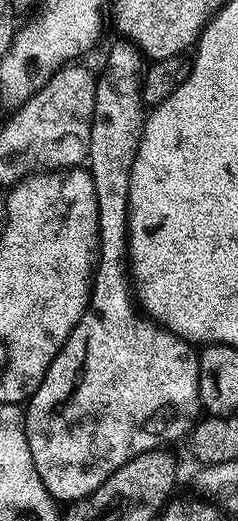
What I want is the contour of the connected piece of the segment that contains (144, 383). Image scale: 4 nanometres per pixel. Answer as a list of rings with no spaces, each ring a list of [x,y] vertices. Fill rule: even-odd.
[[[116,41],[116,44],[108,51],[108,64],[104,72],[96,79],[96,96],[94,97],[94,117],[90,129],[90,149],[86,160],[86,170],[92,174],[94,181],[94,193],[98,196],[98,237],[100,246],[94,260],[94,274],[92,276],[92,293],[88,297],[88,307],[82,313],[78,325],[70,333],[70,337],[62,345],[60,352],[54,357],[50,369],[42,377],[42,385],[32,394],[32,398],[26,404],[24,412],[24,432],[26,441],[30,445],[30,457],[34,457],[34,469],[38,469],[38,477],[42,477],[42,485],[51,493],[52,498],[64,505],[71,505],[77,499],[84,499],[90,493],[94,493],[109,479],[111,475],[122,465],[126,465],[131,459],[147,451],[158,451],[167,448],[167,443],[180,439],[189,434],[194,426],[194,420],[201,414],[200,390],[198,389],[198,361],[200,356],[197,348],[186,339],[180,339],[173,331],[167,331],[161,327],[155,319],[148,318],[142,313],[134,298],[134,280],[130,274],[130,260],[128,257],[128,194],[130,193],[130,173],[134,165],[134,157],[138,153],[140,138],[144,132],[144,120],[146,108],[140,98],[140,81],[142,78],[142,56],[130,43]]]

